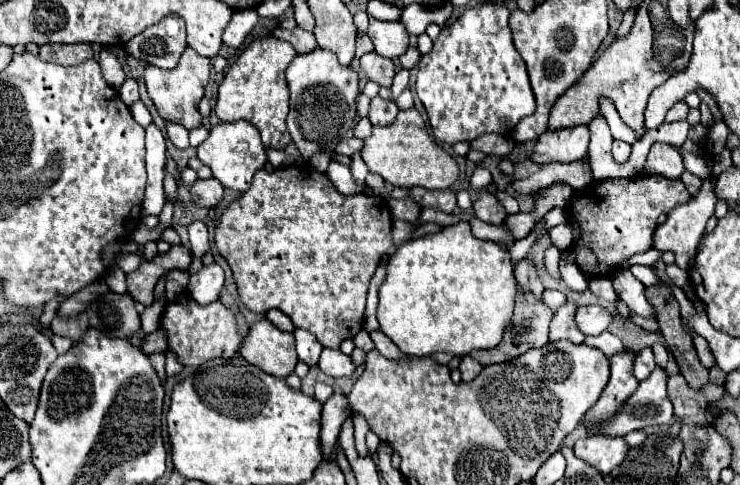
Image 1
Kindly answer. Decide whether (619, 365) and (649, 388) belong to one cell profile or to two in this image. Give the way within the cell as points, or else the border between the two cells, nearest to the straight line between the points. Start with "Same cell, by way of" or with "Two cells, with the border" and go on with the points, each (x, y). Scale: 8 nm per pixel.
Two cells, with the border (583, 420), (587, 424), (600, 424), (618, 416), (620, 411), (623, 410), (624, 405), (628, 402), (628, 399), (638, 390), (639, 382)

